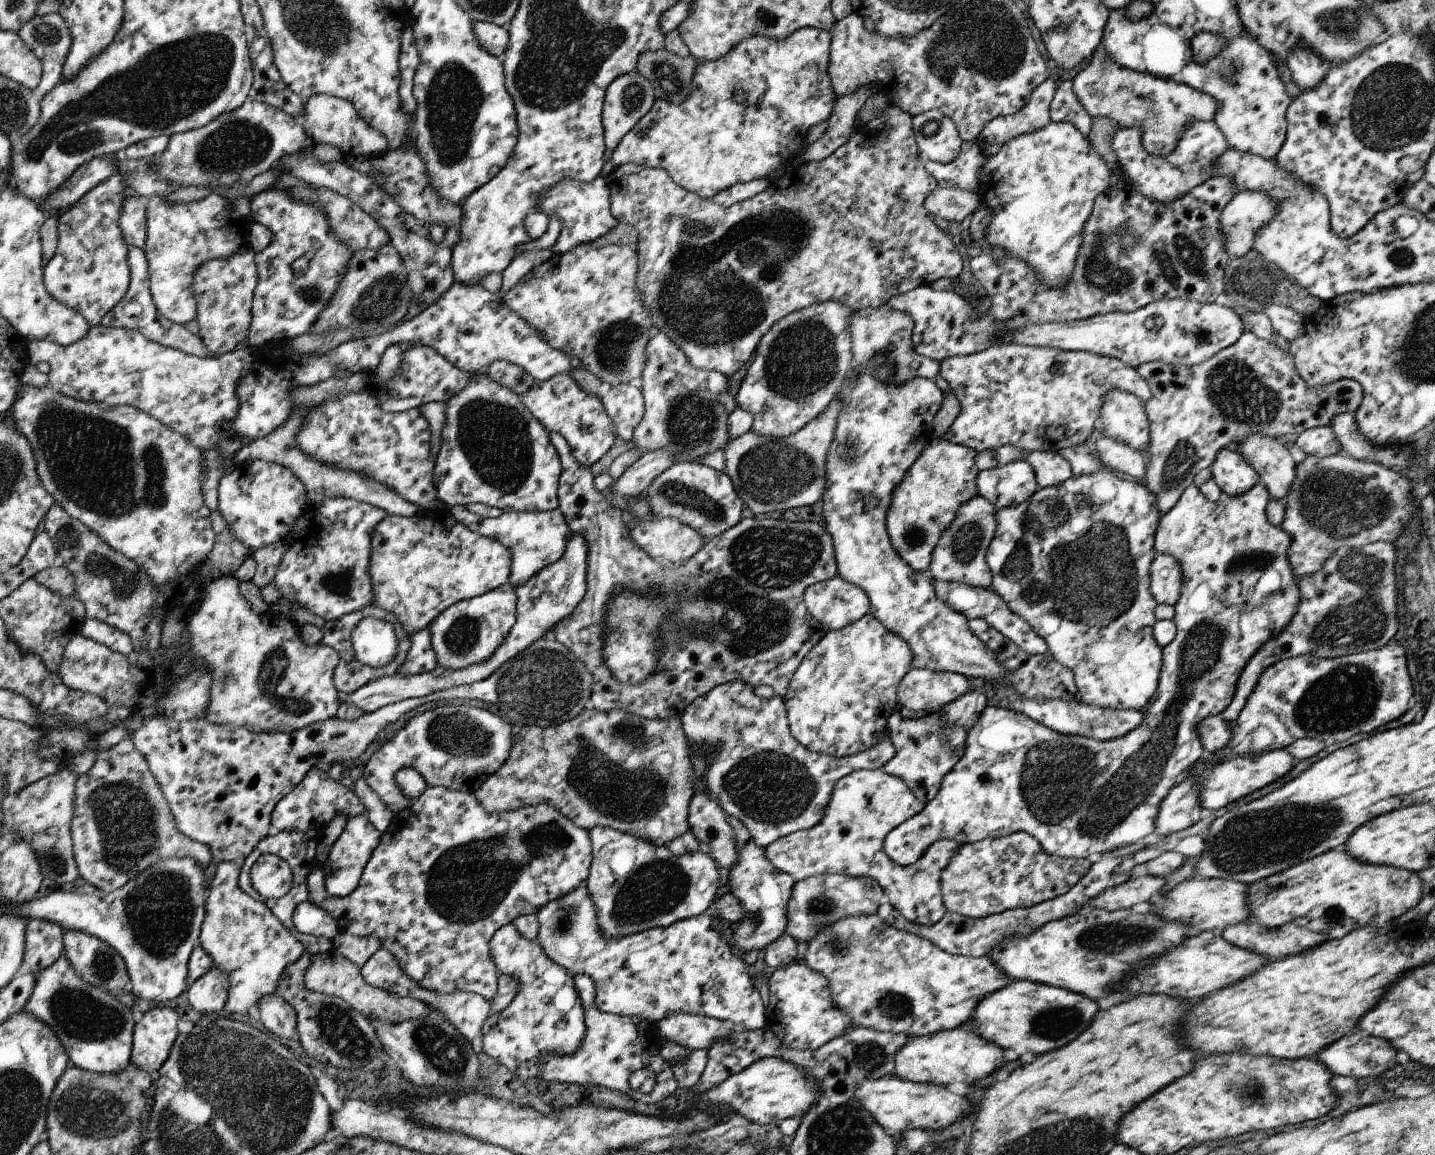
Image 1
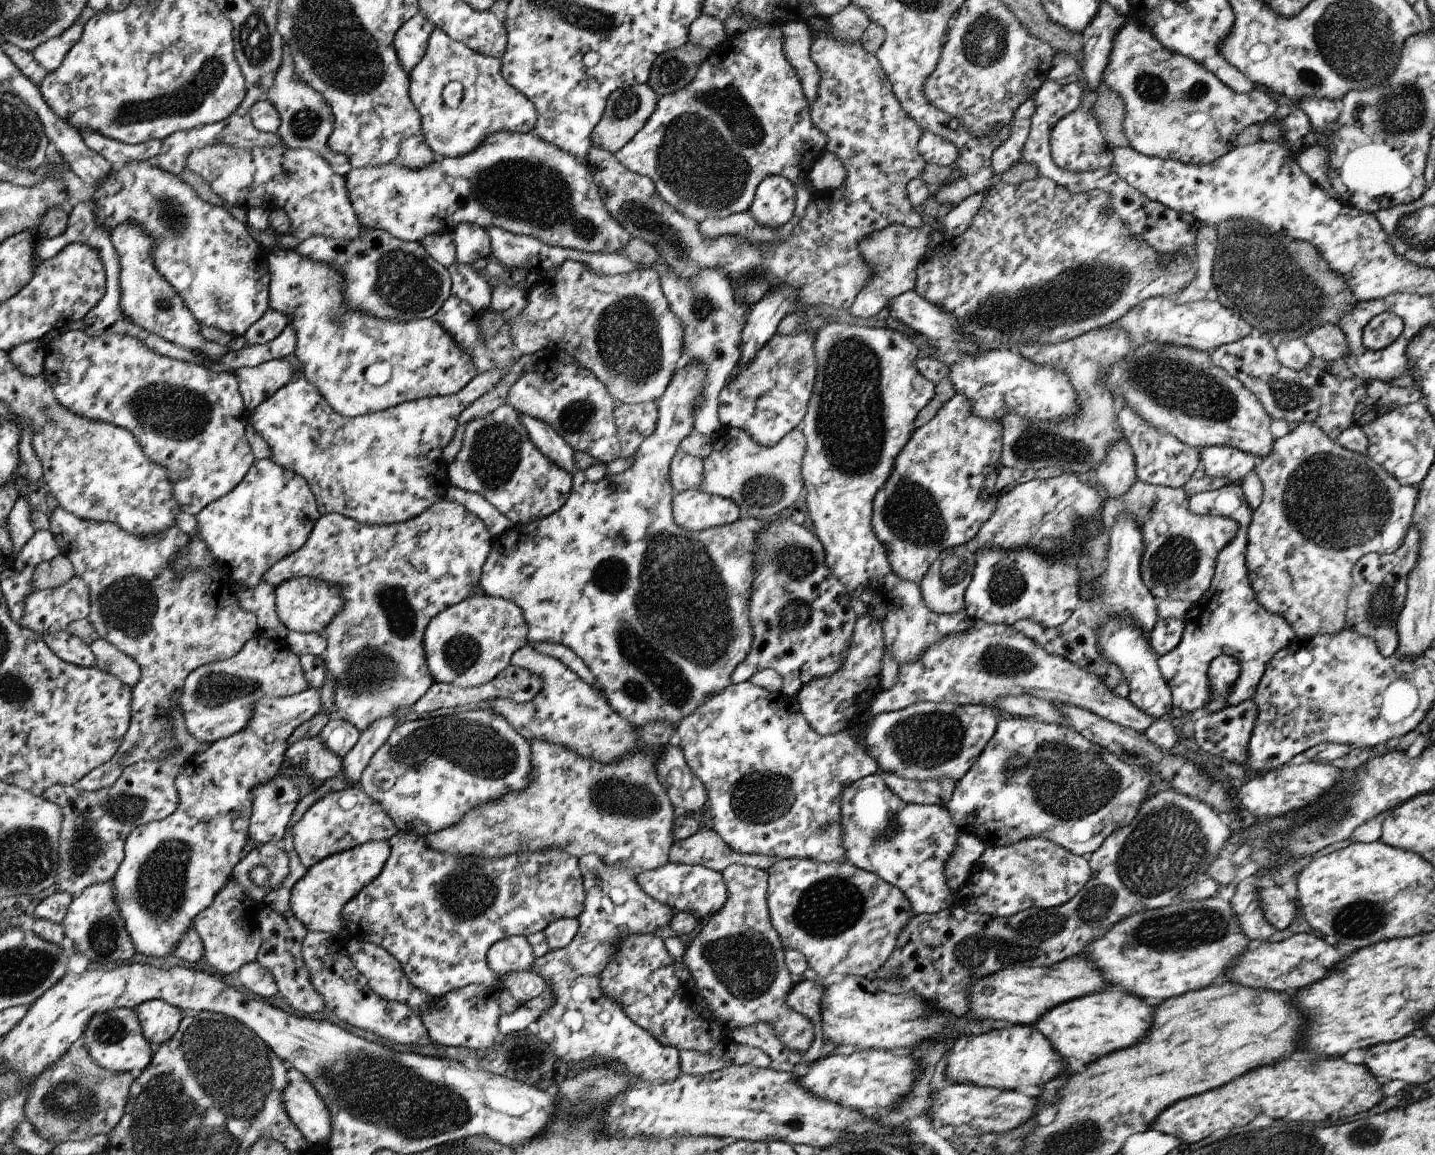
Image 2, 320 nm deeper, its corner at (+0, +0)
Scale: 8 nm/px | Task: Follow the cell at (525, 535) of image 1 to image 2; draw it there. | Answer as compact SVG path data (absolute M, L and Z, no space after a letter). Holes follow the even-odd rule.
M699 359L687 361L676 370L671 377L670 384L666 386L665 392L657 399L658 417L655 428L637 447L634 461L629 470L612 478L605 476L596 483L583 479L584 471L576 471L574 477L578 481L570 493L570 498L561 509L539 521L509 527L502 535L493 538L490 554L486 558L481 576L478 578L478 584L481 585L483 593L510 600L522 610L527 625L527 644L546 642L559 643L569 647L581 658L583 664L587 665L591 674L594 674L594 682L601 688L611 708L634 727L644 727L651 721L667 721L677 726L682 719L689 717L709 698L718 695L726 686L731 685L731 676L735 668L747 658L753 642L749 606L751 605L752 583L756 578L754 562L758 548L756 535L764 530L767 519L737 518L729 524L697 532L685 530L674 523L671 517L670 502L674 493L670 485L670 462L683 438L694 431L694 413L696 407L702 402L702 389L706 382L707 372L706 364Z

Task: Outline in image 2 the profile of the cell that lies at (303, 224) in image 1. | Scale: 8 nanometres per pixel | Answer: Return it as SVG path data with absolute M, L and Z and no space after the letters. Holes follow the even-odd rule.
M268 308L263 316L242 334L243 340L247 345L268 343L286 328L288 322L289 318L285 314Z

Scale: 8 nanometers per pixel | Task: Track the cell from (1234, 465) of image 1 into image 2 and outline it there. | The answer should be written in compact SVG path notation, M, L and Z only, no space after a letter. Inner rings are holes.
M1221 445L1203 447L1198 455L1205 475L1226 478L1231 483L1239 483L1255 466L1255 455Z

